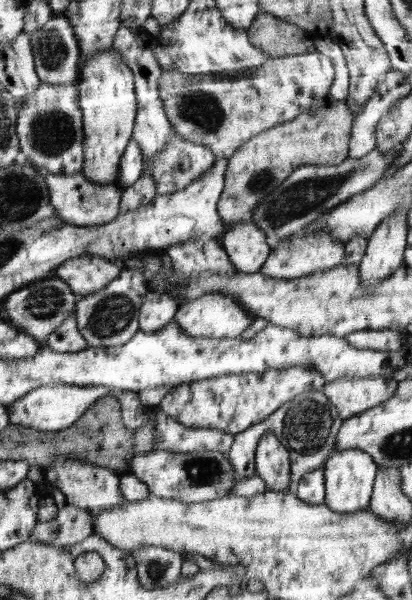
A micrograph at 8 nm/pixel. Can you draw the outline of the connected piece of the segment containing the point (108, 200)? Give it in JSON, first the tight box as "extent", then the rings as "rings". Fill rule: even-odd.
{"extent":[40,173,122,226],"rings":[[[40,173],[45,176],[51,190],[51,202],[54,203],[55,214],[59,221],[73,225],[102,226],[117,217],[121,212],[120,201],[122,189],[117,185],[98,186],[88,182],[84,174],[78,173],[74,177],[56,176],[56,174]]]}

